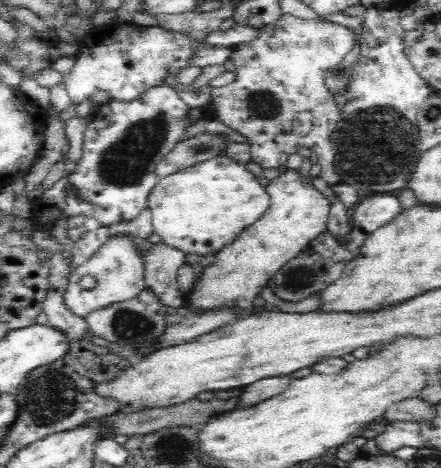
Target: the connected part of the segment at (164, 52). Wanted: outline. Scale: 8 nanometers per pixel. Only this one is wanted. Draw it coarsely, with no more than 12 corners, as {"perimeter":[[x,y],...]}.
{"perimeter":[[134,22],[92,26],[64,75],[72,105],[95,91],[134,101],[192,66],[234,47],[236,24],[201,40]]}

